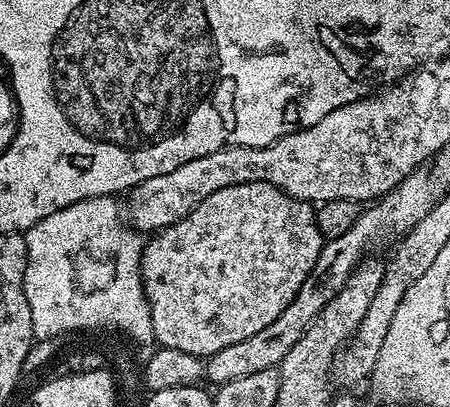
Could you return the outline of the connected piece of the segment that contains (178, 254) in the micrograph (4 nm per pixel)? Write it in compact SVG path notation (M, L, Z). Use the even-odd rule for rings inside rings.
M262 181L239 183L235 187L223 187L215 191L215 195L207 195L207 199L203 199L203 203L199 203L199 207L191 210L186 217L179 219L174 225L168 225L166 229L154 232L144 242L141 251L141 282L145 288L145 298L151 307L151 323L156 344L175 347L175 351L187 351L204 359L215 355L215 351L223 351L223 347L231 347L231 343L240 343L243 339L251 339L251 335L259 335L263 327L271 327L271 323L275 323L275 319L279 319L279 315L287 311L299 287L303 287L307 275L311 275L325 242L326 238L322 237L317 226L316 208L308 201L300 201L287 195L271 183Z

